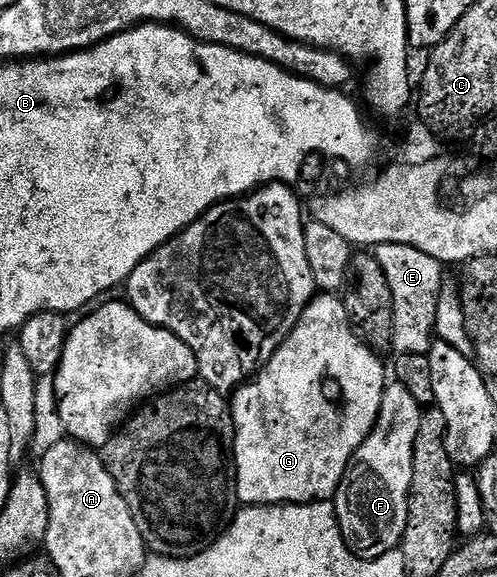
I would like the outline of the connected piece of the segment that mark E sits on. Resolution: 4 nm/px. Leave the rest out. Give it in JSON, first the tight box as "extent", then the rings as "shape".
{"extent":[353,244,444,353],"shape":[[[396,244],[374,245],[365,248],[353,258],[353,268],[362,275],[363,281],[375,292],[390,293],[390,303],[394,315],[392,341],[400,351],[418,353],[421,345],[428,344],[434,329],[432,320],[436,317],[436,299],[444,276],[442,263],[408,246]]]}

